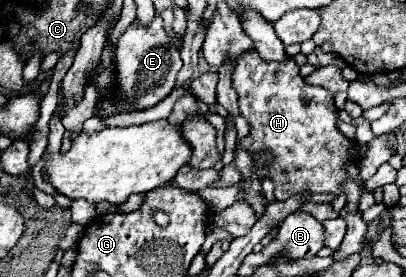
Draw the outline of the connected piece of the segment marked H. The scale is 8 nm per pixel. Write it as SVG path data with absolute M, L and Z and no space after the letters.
M256 50L252 54L244 54L240 62L236 64L232 72L232 86L238 94L240 114L250 124L250 134L242 140L238 140L238 146L246 150L248 154L272 154L272 162L268 166L256 166L256 174L260 178L270 178L274 182L274 194L276 200L286 200L294 194L342 194L346 196L346 208L348 212L356 212L360 204L360 196L366 190L364 180L352 178L346 170L348 162L358 162L358 144L350 138L346 138L338 126L336 126L336 106L334 106L334 94L320 88L310 86L300 76L300 70L296 62L290 58L290 62L264 62Z

